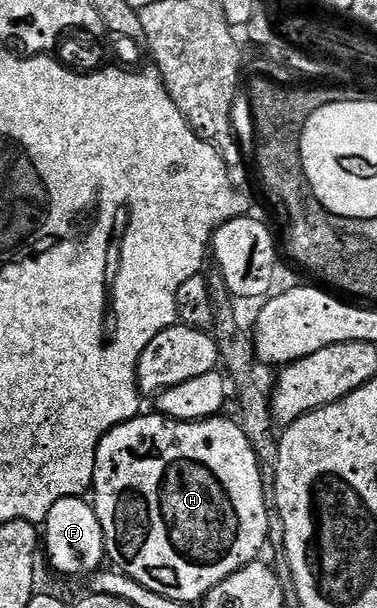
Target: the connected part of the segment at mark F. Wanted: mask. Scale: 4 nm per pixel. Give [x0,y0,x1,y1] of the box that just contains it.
[41,497,107,576]

